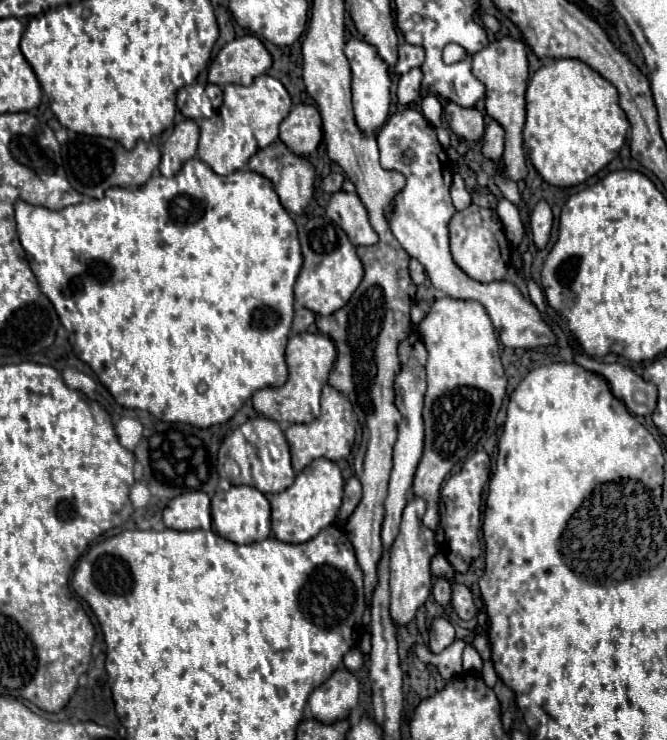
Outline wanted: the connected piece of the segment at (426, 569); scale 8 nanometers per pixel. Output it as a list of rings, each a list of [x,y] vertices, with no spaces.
[[[419,497],[409,499],[403,521],[399,527],[399,535],[391,547],[391,619],[395,619],[395,627],[407,625],[413,621],[419,605],[425,603],[431,591],[431,559],[437,553],[435,535],[431,529],[427,529],[421,521],[425,513],[425,501]]]

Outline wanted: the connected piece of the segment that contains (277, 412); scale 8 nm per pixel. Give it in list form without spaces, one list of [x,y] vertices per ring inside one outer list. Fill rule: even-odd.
[[[297,333],[291,335],[285,359],[289,367],[289,379],[281,387],[265,387],[255,391],[253,395],[253,407],[257,413],[281,423],[311,423],[319,417],[319,397],[321,389],[327,383],[329,371],[335,363],[337,351],[333,341],[327,335],[321,333]]]

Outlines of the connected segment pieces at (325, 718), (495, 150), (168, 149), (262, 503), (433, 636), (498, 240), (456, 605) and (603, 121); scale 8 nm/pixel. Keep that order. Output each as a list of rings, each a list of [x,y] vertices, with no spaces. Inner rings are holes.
[[[339,667],[321,687],[311,693],[309,707],[315,719],[323,723],[333,723],[349,715],[349,711],[357,705],[357,697],[359,681],[355,673]]]
[[[489,121],[483,141],[481,141],[481,153],[483,157],[499,163],[503,155],[503,127],[497,121]]]
[[[193,119],[177,123],[173,135],[161,147],[160,173],[165,177],[176,175],[183,163],[195,155],[197,141],[199,141],[199,127]]]
[[[233,485],[225,493],[217,493],[211,499],[211,515],[213,515],[213,529],[223,535],[225,539],[245,545],[263,541],[271,533],[271,507],[269,501],[261,491],[249,485]]]
[[[435,617],[429,629],[429,647],[433,653],[443,651],[455,641],[455,627],[447,617]]]
[[[471,203],[467,209],[457,211],[449,221],[449,243],[455,263],[475,281],[499,281],[505,277],[511,265],[511,247],[505,237],[503,225],[499,219],[495,219],[493,209],[489,207],[479,207]]]
[[[455,585],[453,587],[453,597],[451,597],[451,605],[455,609],[455,613],[467,621],[467,619],[473,619],[477,615],[477,607],[473,603],[473,593],[469,587],[465,585]]]
[[[555,59],[553,63],[537,69],[527,85],[525,97],[527,97],[527,121],[523,129],[523,143],[529,151],[533,167],[549,185],[573,187],[587,181],[615,157],[615,153],[621,149],[625,141],[629,121],[623,109],[619,107],[617,89],[579,59]]]

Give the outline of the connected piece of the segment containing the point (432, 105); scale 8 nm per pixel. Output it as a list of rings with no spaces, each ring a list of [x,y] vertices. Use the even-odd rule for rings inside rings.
[[[427,95],[421,103],[421,109],[423,109],[423,115],[435,125],[435,127],[441,127],[441,103],[435,95]]]

